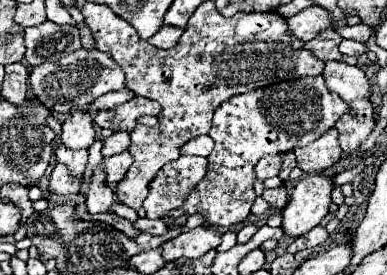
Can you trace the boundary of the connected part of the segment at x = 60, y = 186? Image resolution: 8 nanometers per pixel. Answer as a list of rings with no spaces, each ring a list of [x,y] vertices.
[[[57,163],[53,167],[53,173],[49,177],[49,191],[57,195],[67,195],[67,193],[77,193],[81,185],[79,177],[73,177],[65,165]]]

